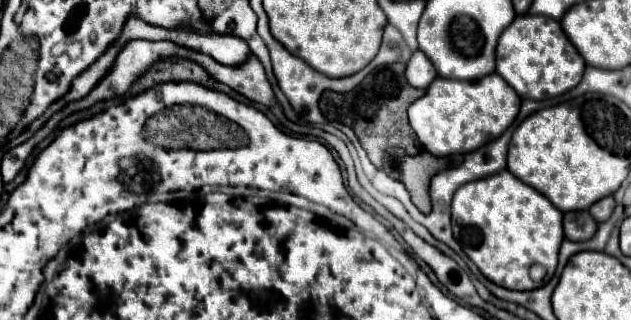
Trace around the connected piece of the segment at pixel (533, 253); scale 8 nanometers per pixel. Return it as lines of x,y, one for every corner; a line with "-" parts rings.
510,171
462,185
452,199
452,229
464,253
486,279
516,291
532,291
538,287
528,275
532,265
546,267
548,279
554,275
558,251
564,241
562,213
544,195
514,179

